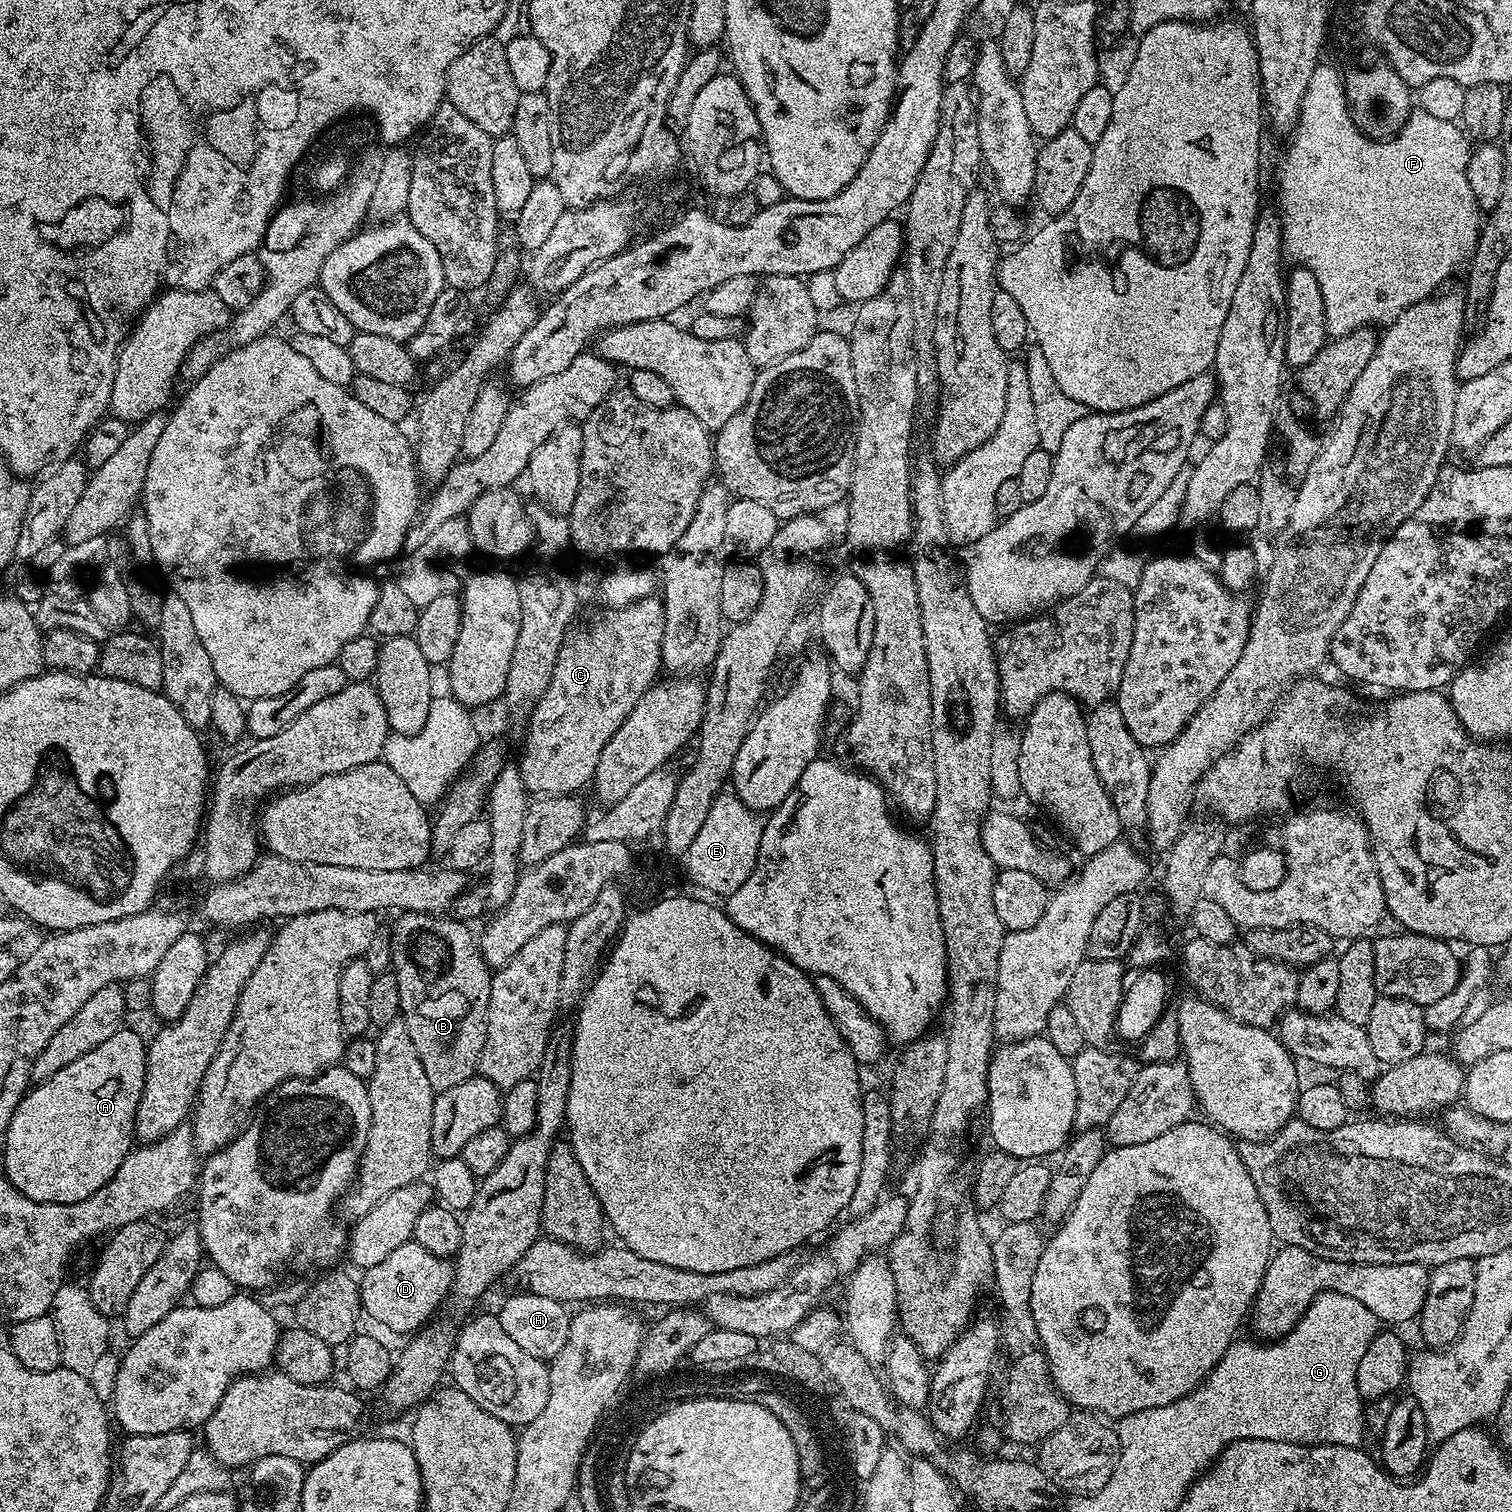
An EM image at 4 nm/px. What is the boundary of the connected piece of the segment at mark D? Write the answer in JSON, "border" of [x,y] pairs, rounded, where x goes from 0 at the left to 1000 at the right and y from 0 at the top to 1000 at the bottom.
{"border":[[[270,820],[256,832],[253,832],[250,837],[240,839],[237,847],[240,870],[259,881],[274,882],[290,868],[288,867],[291,862],[297,859],[301,842],[298,833],[284,829],[284,827]]]}

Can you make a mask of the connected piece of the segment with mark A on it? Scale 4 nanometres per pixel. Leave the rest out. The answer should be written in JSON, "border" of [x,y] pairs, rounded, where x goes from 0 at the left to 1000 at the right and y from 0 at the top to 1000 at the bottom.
{"border":[[[81,679],[74,687],[71,687],[70,689],[60,694],[60,697],[49,700],[49,702],[46,702],[46,705],[41,705],[38,710],[26,715],[13,727],[13,730],[9,734],[9,739],[7,739],[7,745],[1,751],[1,775],[11,786],[17,790],[17,792],[22,792],[22,795],[36,796],[54,795],[54,792],[60,792],[62,787],[67,787],[67,784],[70,784],[70,782],[75,779],[78,771],[81,771],[81,769],[87,761],[90,735],[94,726],[98,697],[96,686],[93,686],[85,680]]]}

